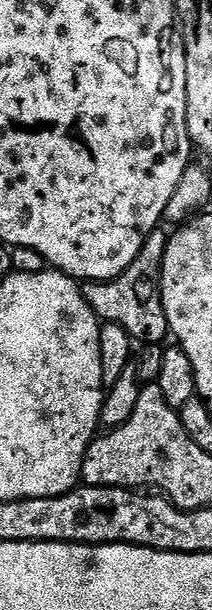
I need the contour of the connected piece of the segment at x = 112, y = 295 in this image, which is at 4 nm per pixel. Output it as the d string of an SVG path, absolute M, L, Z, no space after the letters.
M163 230L149 234L147 241L141 246L135 261L114 280L87 282L82 285L83 298L89 302L92 313L100 321L115 323L126 330L132 341L143 344L162 345L163 339L168 339L169 331L165 310L162 306L160 280L162 278L162 262L165 258L169 236Z

